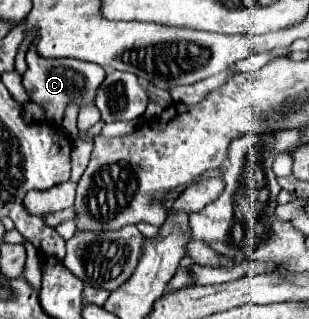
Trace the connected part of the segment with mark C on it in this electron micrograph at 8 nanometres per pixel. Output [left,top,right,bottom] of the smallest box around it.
[23,47,105,125]

